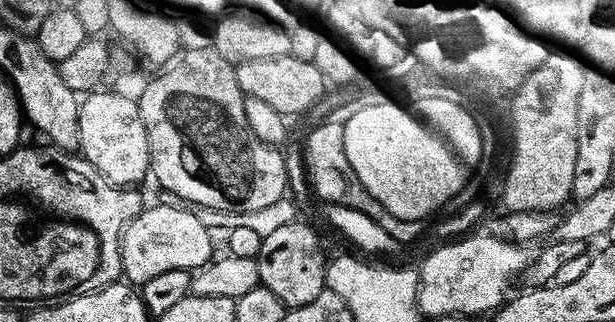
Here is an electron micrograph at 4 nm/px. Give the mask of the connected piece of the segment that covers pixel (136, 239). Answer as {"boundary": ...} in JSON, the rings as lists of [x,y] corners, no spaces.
{"boundary":[[[159,204],[156,208],[144,207],[139,217],[127,225],[119,238],[123,276],[132,285],[142,286],[149,282],[149,278],[157,278],[157,274],[198,270],[210,264],[213,259],[211,236],[206,226],[194,216],[194,211],[171,204]]]}

